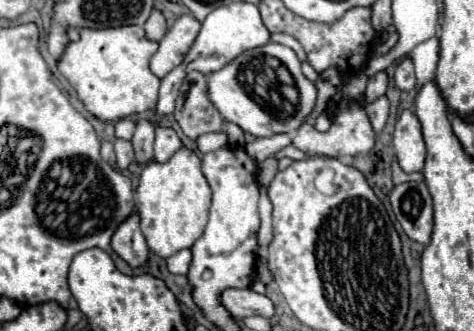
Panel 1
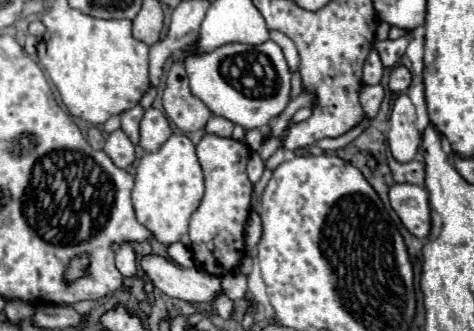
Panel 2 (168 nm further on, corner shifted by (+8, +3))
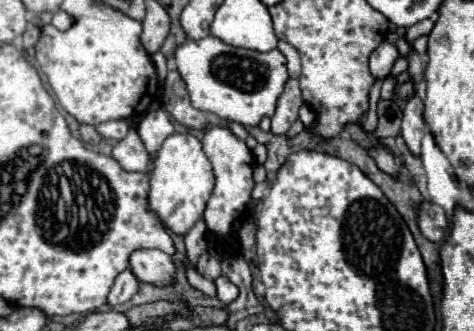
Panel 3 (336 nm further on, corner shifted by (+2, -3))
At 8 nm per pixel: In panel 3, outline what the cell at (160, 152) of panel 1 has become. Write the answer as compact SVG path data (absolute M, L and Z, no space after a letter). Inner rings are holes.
M160 108L160 110L154 110L154 112L148 112L148 114L140 120L140 124L138 124L136 130L138 130L138 134L140 134L142 142L144 142L144 148L146 148L148 154L152 154L152 156L160 150L162 142L164 142L170 134L174 134L174 126L172 126L168 114L166 114L162 108Z

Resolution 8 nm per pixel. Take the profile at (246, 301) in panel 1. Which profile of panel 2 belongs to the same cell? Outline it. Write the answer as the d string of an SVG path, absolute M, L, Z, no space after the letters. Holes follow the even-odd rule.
M148 254L140 258L140 268L162 294L186 302L212 302L220 290L220 278L202 268L182 268L170 258Z

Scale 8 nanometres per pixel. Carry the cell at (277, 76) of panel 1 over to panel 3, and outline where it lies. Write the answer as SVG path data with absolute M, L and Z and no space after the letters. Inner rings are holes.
M214 36L186 40L176 50L176 64L180 76L186 82L194 108L212 112L228 122L238 122L242 126L258 126L264 116L272 118L284 84L288 82L286 58L280 50L256 52L234 48Z

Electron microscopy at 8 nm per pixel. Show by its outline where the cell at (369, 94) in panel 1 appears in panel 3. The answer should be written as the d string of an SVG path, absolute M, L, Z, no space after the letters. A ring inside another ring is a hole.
M382 42L378 46L378 50L374 50L374 54L370 54L370 74L378 80L384 80L390 70L392 70L392 64L396 62L398 58L398 50L394 44L388 44L388 42Z

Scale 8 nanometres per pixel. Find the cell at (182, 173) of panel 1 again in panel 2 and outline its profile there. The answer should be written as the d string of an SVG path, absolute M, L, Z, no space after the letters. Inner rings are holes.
M172 134L156 152L146 152L136 168L132 204L140 224L144 224L162 244L186 242L188 220L204 194L204 176L196 158L196 148L184 134Z

